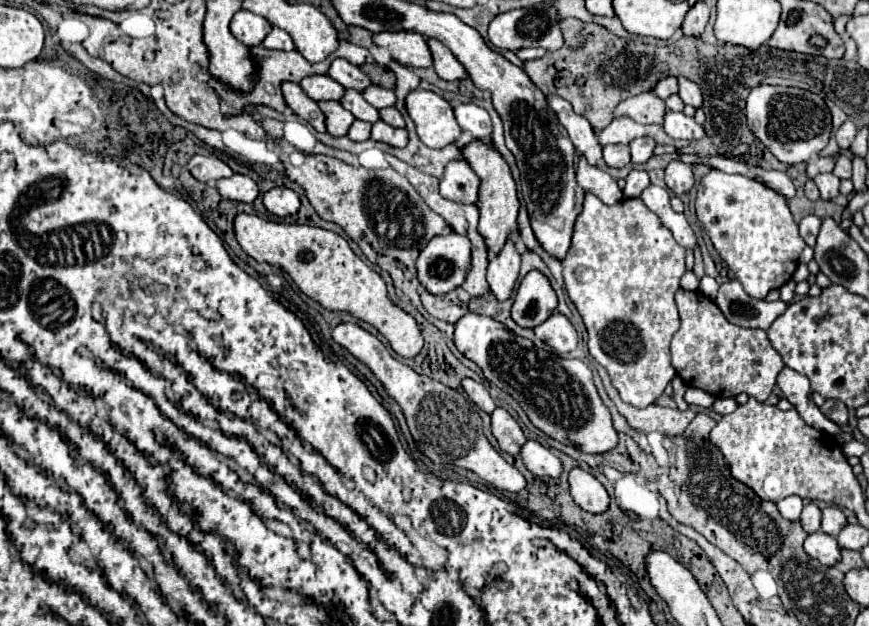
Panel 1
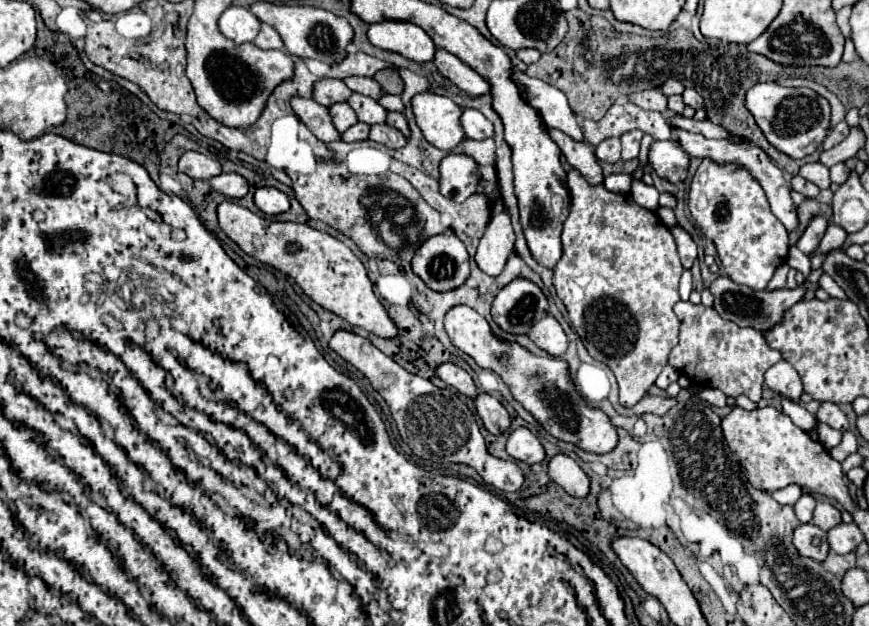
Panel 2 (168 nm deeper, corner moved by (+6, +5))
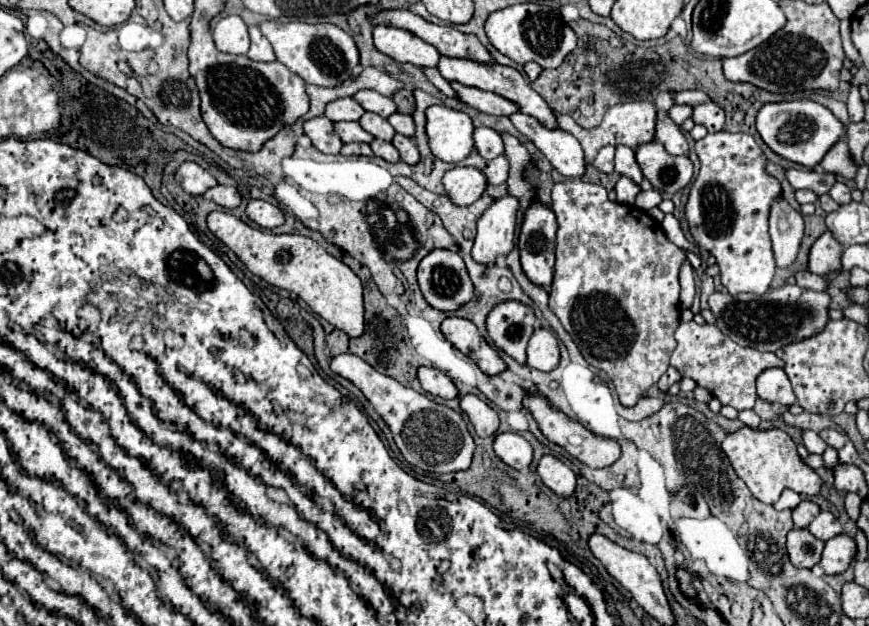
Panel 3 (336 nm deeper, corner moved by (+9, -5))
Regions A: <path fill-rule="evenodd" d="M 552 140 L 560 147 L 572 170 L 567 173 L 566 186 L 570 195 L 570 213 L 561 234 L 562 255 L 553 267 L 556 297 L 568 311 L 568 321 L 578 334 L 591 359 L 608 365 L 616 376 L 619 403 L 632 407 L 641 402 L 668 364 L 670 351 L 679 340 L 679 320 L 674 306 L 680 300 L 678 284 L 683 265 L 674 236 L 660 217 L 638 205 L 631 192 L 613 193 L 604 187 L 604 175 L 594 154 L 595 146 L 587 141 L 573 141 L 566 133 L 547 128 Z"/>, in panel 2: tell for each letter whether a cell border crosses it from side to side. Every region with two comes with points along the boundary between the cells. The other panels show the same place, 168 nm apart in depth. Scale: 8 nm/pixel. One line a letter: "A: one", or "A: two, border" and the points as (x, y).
A: two, border (573, 168), (590, 184), (602, 184)

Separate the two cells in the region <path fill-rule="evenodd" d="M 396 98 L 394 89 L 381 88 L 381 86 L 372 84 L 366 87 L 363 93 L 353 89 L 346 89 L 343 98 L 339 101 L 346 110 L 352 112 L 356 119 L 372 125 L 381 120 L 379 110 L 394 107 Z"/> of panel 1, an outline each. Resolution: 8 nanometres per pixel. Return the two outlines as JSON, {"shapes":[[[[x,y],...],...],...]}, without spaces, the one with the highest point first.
{"shapes":[[[[374,84],[366,87],[366,90],[363,90],[362,97],[364,97],[371,106],[377,108],[378,111],[382,108],[394,107],[397,100],[394,89],[381,88],[381,86],[375,86]]],[[[346,89],[343,98],[341,98],[340,104],[352,112],[352,115],[358,120],[368,122],[370,125],[375,124],[381,120],[380,112],[374,106],[371,106],[368,101],[362,97],[361,92],[357,92],[353,89]]]]}

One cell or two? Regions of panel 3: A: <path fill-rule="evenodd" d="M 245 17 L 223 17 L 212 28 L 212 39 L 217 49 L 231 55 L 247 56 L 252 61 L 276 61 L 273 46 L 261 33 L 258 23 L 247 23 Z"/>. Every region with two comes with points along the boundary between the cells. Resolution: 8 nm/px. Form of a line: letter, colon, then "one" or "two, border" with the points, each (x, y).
A: two, border (248, 23), (249, 48), (246, 55)

